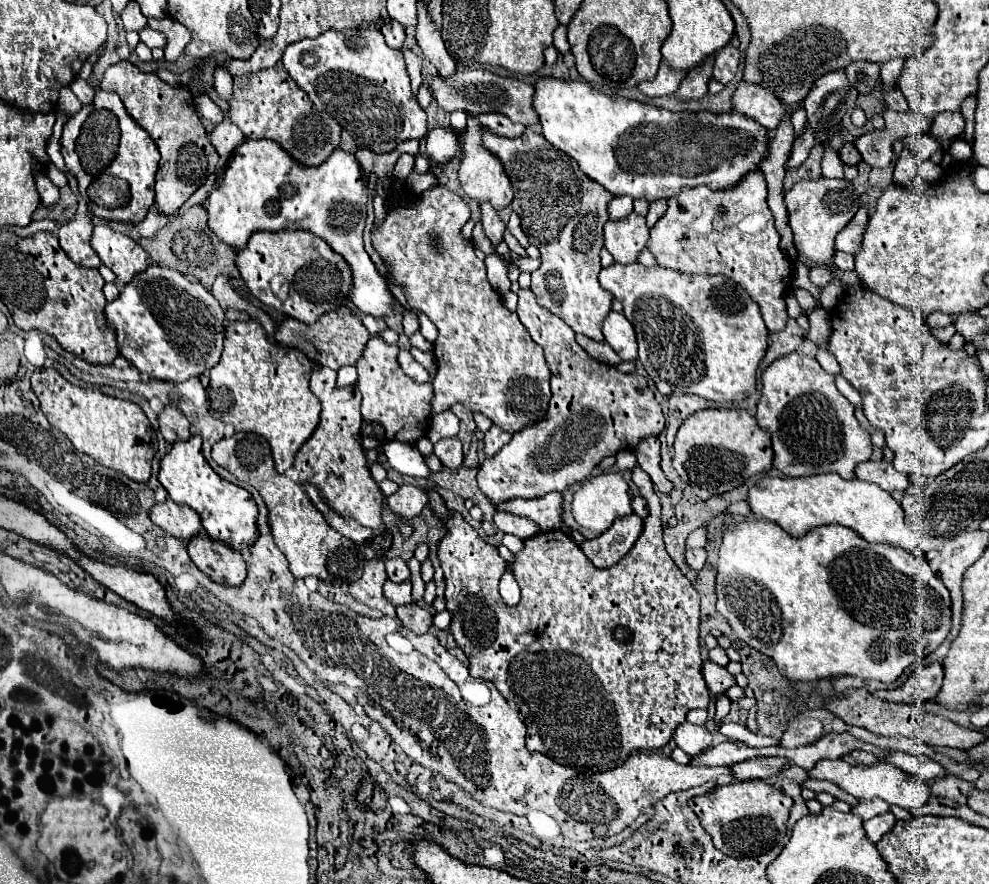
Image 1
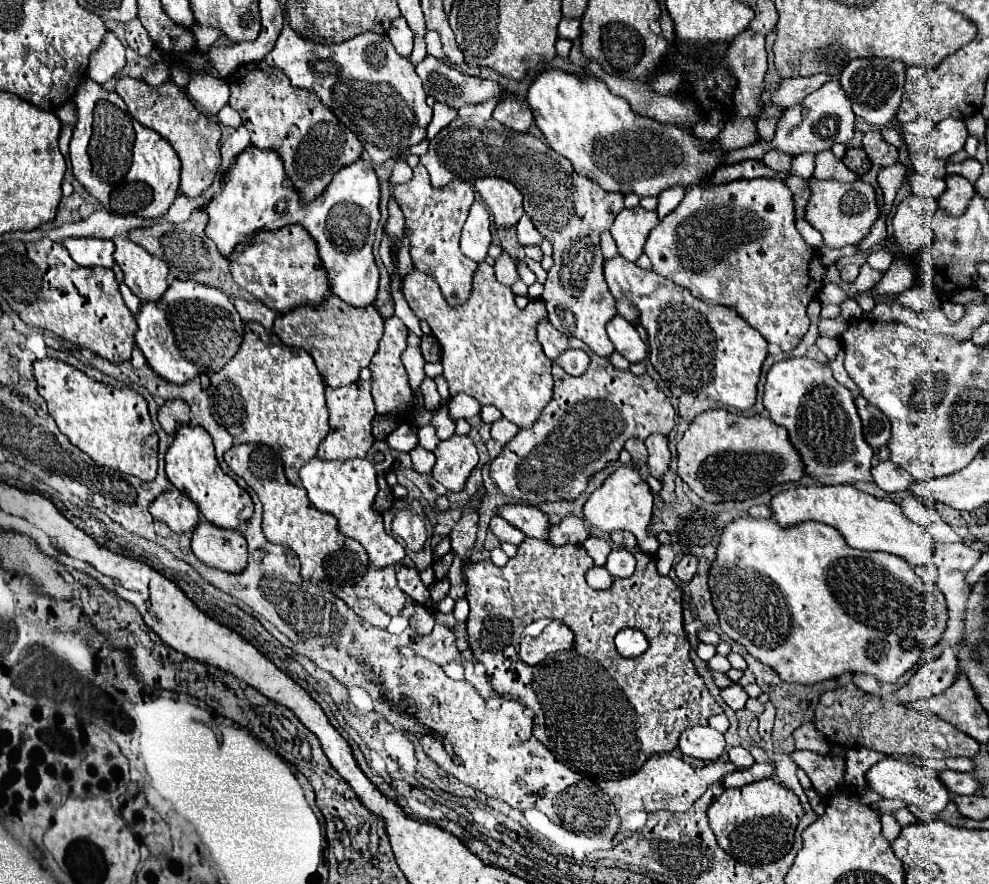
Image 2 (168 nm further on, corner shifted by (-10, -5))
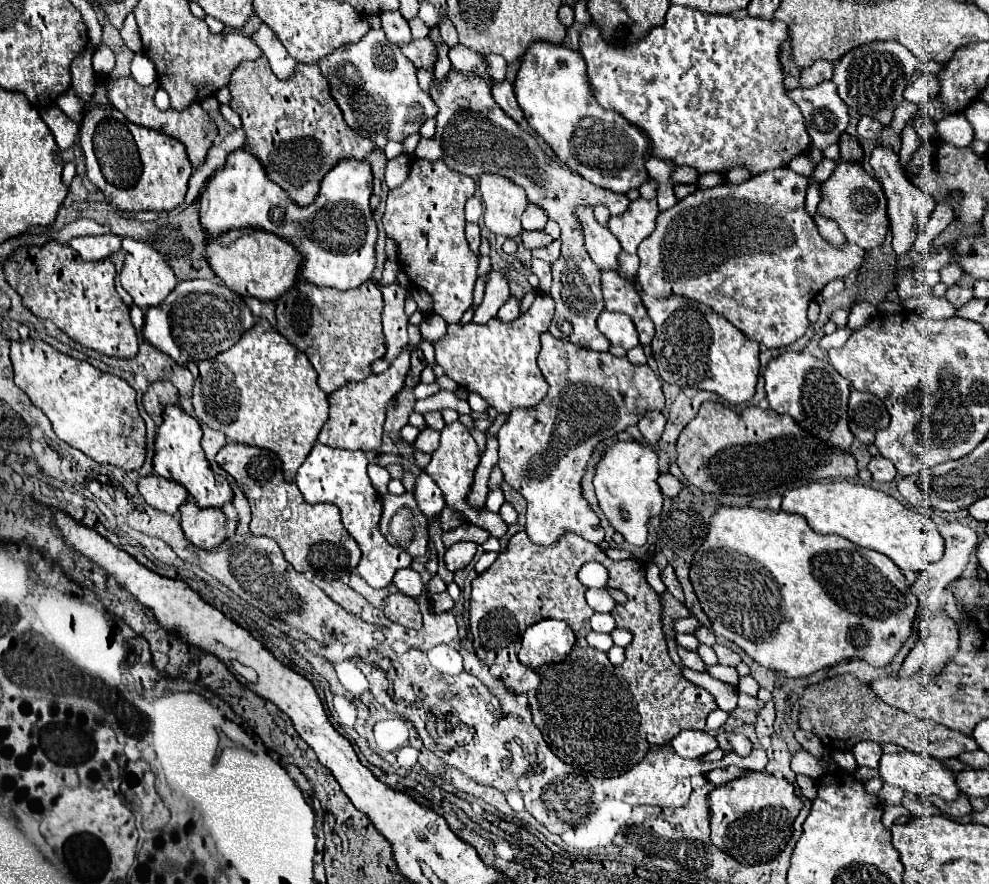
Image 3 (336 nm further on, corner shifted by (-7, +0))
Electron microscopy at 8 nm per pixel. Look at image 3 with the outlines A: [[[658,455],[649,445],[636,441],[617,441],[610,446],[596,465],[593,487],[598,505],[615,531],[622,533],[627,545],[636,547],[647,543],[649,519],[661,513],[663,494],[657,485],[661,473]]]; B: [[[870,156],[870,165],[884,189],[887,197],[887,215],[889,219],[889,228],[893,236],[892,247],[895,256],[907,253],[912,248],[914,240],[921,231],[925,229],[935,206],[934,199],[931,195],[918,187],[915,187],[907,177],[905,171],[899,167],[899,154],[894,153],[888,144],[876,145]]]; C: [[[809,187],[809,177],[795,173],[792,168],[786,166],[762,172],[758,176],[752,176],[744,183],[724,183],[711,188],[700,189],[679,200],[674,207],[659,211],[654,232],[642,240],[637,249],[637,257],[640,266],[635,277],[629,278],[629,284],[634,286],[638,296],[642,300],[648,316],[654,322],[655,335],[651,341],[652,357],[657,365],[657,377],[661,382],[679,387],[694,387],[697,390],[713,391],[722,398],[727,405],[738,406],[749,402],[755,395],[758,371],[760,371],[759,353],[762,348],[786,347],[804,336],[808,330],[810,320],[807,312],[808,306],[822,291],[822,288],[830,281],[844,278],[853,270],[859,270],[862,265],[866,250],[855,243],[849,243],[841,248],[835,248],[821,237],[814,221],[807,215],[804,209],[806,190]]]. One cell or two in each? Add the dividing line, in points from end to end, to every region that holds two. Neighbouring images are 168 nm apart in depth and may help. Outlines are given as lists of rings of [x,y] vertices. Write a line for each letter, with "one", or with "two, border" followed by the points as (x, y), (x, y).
A: one
B: one
C: two, border (635, 277), (648, 295), (685, 295), (707, 304), (762, 347)

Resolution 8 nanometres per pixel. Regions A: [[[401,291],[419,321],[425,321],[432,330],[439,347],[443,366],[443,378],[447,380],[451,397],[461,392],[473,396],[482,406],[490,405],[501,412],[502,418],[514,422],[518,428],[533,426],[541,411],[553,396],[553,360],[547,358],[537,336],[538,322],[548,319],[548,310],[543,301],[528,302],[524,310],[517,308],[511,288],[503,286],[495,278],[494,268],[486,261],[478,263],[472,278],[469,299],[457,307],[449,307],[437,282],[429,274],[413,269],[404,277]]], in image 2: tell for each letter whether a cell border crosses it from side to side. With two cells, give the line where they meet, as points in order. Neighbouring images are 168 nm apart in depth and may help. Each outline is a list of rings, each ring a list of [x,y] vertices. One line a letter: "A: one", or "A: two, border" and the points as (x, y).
A: one

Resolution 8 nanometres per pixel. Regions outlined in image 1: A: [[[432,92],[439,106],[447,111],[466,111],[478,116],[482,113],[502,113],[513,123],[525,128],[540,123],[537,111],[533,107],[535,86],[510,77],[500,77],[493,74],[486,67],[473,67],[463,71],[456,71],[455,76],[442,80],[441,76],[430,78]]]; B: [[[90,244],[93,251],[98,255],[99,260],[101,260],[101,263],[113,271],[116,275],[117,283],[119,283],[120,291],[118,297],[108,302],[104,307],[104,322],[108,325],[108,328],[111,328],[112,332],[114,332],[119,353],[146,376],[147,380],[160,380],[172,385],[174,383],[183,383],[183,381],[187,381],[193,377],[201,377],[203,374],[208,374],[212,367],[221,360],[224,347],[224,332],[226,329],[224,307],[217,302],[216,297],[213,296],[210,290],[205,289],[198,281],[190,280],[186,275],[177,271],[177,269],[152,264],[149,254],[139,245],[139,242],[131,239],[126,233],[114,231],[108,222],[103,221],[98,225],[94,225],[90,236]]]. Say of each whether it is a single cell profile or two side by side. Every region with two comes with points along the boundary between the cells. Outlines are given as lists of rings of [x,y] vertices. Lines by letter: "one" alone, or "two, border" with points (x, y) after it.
A: one
B: two, border (151, 263), (141, 272), (137, 272), (129, 280), (119, 285)

